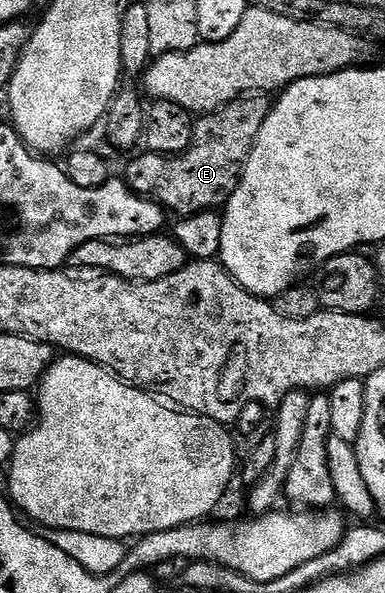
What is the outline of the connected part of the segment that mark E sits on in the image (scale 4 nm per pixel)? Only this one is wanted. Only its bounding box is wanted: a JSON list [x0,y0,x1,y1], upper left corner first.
[126,95,271,217]

